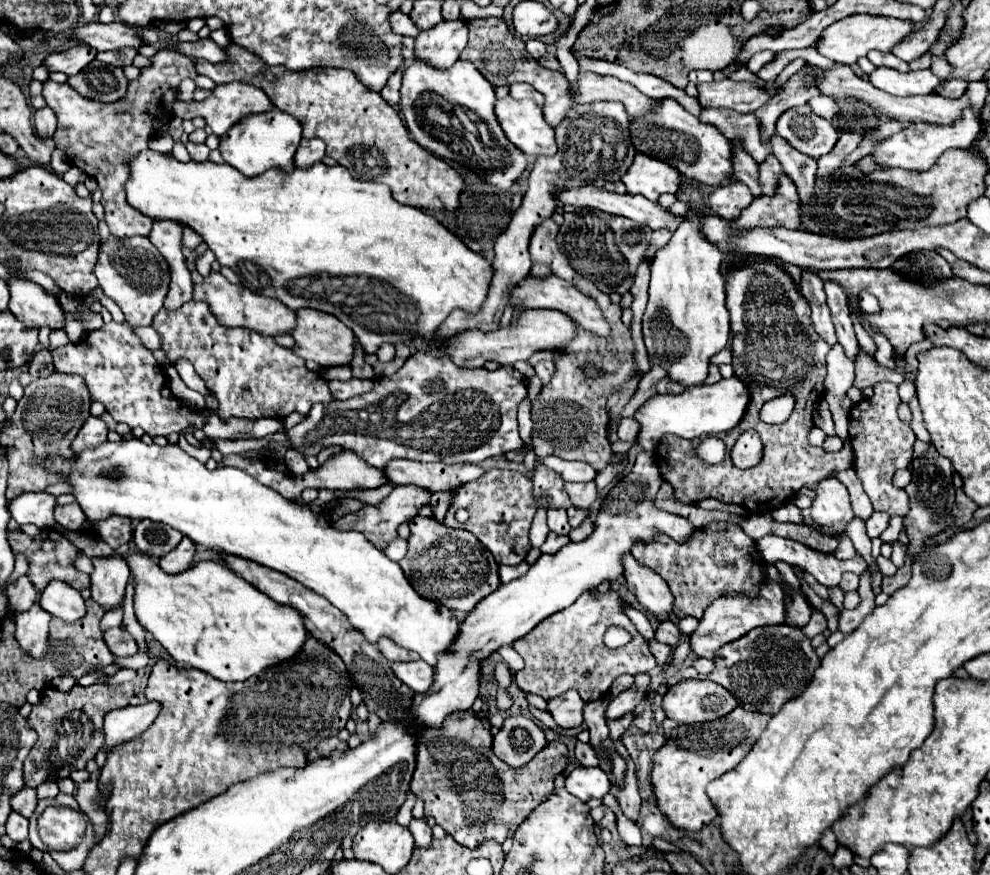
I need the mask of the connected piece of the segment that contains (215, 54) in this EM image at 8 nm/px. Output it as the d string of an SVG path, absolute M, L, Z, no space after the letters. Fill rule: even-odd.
M204 38L204 40L192 42L192 44L180 42L180 44L176 46L176 50L182 52L182 54L186 54L186 56L192 58L192 60L204 58L204 60L208 60L208 62L224 62L224 60L228 58L226 52L224 52L212 38Z

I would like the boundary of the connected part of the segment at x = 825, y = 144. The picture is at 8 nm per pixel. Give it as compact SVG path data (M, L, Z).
M798 106L786 110L778 118L778 134L786 138L798 152L820 158L828 154L838 142L838 130L834 124L814 114L810 106Z

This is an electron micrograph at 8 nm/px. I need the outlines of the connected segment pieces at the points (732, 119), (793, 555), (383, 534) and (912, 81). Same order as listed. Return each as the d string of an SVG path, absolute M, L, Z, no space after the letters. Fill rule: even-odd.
M708 108L702 110L700 120L716 126L726 138L742 138L744 148L752 154L756 162L762 162L772 152L772 146L762 142L758 132L758 120L752 114L738 114L726 108Z
M768 534L762 537L762 540L758 540L756 548L766 564L784 560L792 566L800 566L802 570L810 572L826 588L838 586L842 572L850 570L858 576L862 572L868 572L868 562L860 554L856 554L850 560L838 560L832 554L812 550L810 546L806 546L802 542L780 538L774 534Z
M398 484L394 486L394 490L380 500L374 506L362 506L358 512L346 514L342 518L338 518L336 522L332 522L338 530L356 530L360 534L364 534L376 548L386 548L390 540L394 540L398 536L398 526L410 518L414 518L418 514L418 510L422 506L430 504L430 490L422 488L422 486L414 486L414 484Z
M876 68L868 74L868 80L894 96L916 96L916 94L932 94L938 86L940 78L936 78L930 70L910 70L906 74L892 68Z

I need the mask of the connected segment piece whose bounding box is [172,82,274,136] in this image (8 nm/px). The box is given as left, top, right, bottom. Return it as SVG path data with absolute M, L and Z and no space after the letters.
M228 82L228 84L218 84L212 94L202 100L202 102L184 102L184 100L174 100L174 108L172 108L172 114L184 120L192 120L196 116L202 116L206 120L206 124L212 128L212 132L216 136L222 136L224 132L228 132L232 128L232 124L240 122L244 116L248 114L254 114L254 112L266 112L274 108L270 98L260 90L260 88L254 88L250 84L242 84L242 82Z

